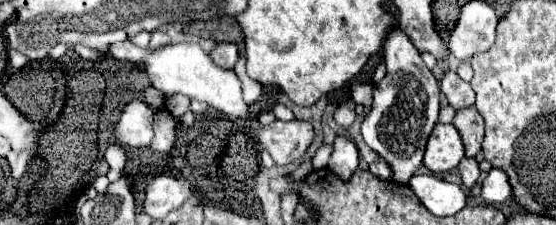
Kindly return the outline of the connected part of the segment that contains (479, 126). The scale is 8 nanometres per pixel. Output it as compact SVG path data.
M466 107L456 111L454 127L462 137L466 157L476 157L476 153L482 149L482 139L484 139L484 119L476 111L476 107Z

